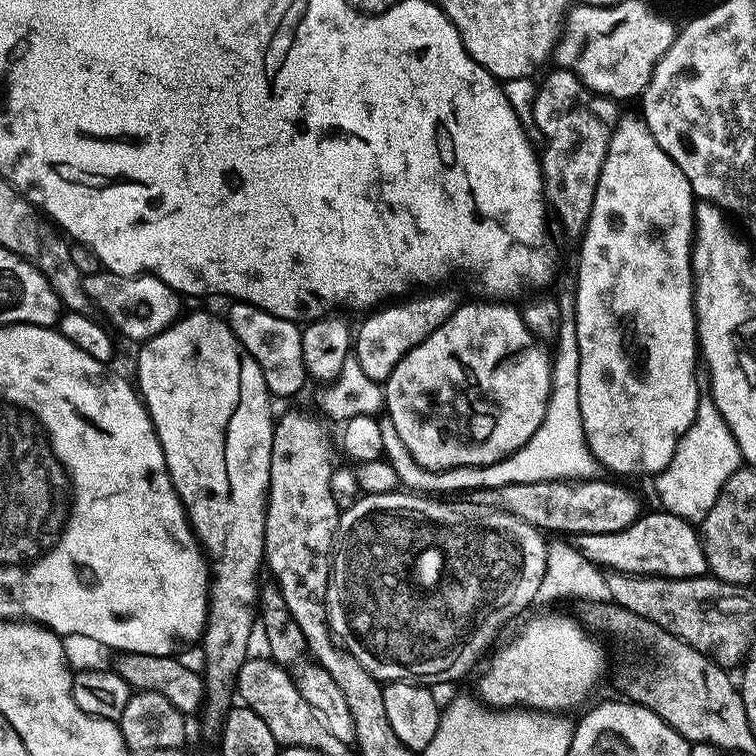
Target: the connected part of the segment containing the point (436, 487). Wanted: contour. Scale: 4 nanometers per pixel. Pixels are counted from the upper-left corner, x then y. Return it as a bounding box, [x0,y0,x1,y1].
[407,356,598,494]

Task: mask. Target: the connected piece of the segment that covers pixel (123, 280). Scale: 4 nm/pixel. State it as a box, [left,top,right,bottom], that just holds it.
[84,270,182,342]

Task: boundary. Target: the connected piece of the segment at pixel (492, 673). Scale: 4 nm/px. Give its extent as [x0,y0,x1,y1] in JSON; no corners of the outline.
[479,616,604,710]

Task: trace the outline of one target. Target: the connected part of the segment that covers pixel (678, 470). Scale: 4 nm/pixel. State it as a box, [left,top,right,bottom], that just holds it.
[655,367,742,524]

